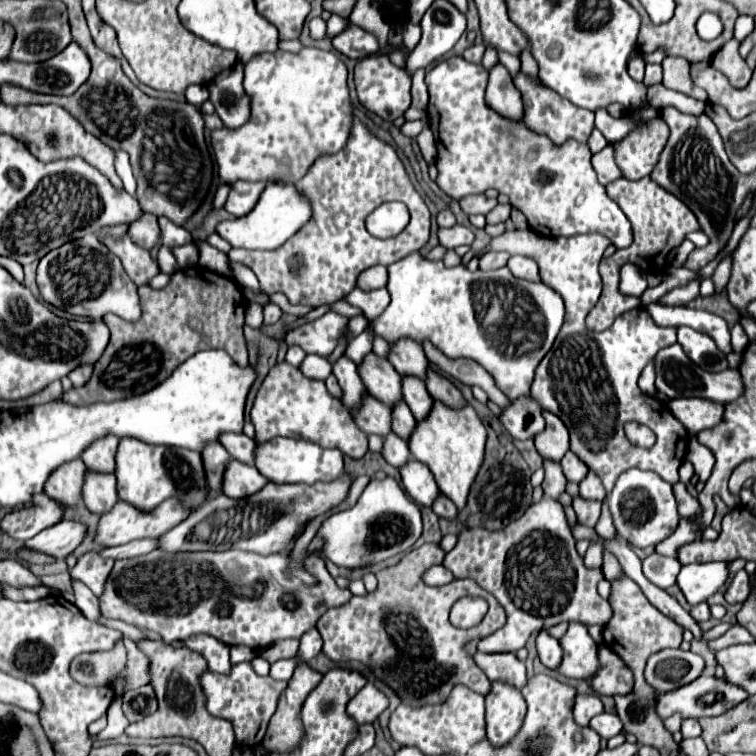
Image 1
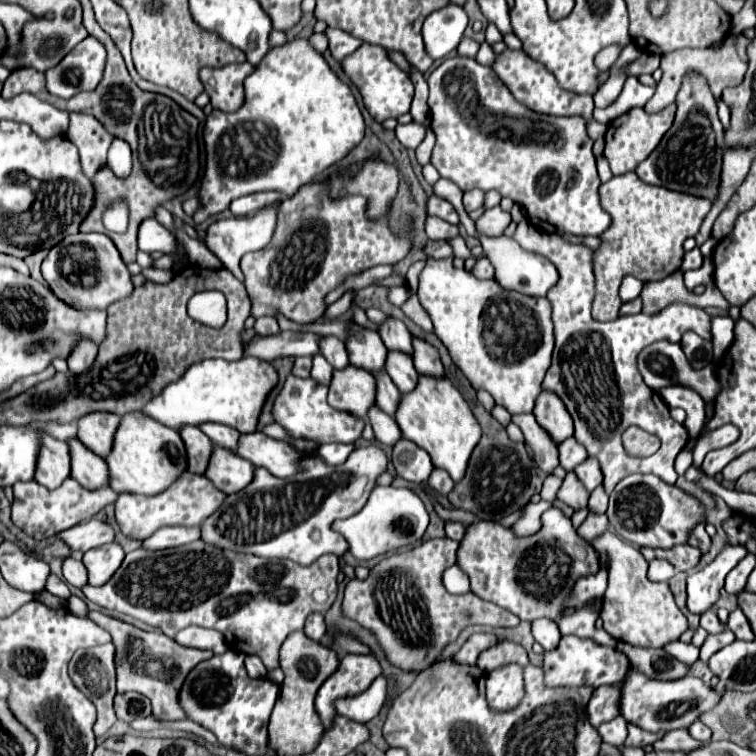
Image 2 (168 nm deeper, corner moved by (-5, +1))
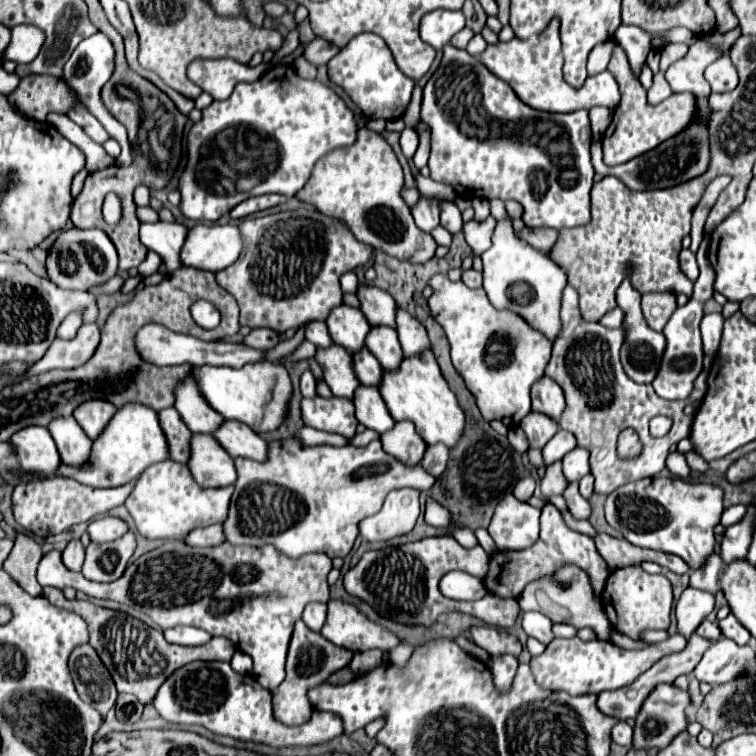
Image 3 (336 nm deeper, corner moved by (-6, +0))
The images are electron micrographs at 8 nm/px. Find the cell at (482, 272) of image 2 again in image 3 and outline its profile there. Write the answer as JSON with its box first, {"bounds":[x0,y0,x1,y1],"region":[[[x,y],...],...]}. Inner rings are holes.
{"bounds":[462,268,482,288],"region":[[[474,268],[472,270],[466,270],[466,272],[462,272],[462,282],[468,288],[482,288],[482,274],[476,272]]]}

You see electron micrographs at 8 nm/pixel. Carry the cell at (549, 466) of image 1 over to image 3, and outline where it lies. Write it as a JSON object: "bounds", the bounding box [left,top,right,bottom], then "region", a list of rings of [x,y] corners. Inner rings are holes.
{"bounds":[520,412,558,448],"region":[[[530,412],[520,422],[520,428],[526,432],[528,442],[530,442],[532,448],[542,448],[558,432],[556,420],[552,420],[546,414],[540,414],[540,412]]]}

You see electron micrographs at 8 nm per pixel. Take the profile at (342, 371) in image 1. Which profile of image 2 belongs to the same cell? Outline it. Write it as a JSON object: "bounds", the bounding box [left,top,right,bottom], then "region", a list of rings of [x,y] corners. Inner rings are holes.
{"bounds":[321,337,349,369],"region":[[[327,337],[323,339],[323,351],[321,355],[331,363],[333,369],[345,369],[349,365],[349,353],[343,341],[337,337]]]}

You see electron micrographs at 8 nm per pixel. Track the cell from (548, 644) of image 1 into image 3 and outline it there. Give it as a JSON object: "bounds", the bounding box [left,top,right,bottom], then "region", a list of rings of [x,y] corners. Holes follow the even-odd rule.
{"bounds":[522,612,554,644],"region":[[[524,612],[522,628],[524,628],[524,632],[528,636],[540,640],[542,644],[550,644],[554,640],[552,622],[544,614],[540,614],[540,612]]]}

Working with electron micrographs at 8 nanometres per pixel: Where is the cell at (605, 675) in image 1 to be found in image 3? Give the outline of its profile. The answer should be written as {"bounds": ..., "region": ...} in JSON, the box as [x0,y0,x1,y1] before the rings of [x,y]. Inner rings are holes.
{"bounds":[632,684,690,750],"region":[[[660,684],[644,702],[640,714],[636,716],[636,724],[634,724],[634,738],[632,738],[632,746],[636,750],[650,750],[650,748],[664,748],[668,746],[668,742],[682,730],[686,730],[686,706],[690,704],[688,692],[678,690],[676,686],[670,684]]]}

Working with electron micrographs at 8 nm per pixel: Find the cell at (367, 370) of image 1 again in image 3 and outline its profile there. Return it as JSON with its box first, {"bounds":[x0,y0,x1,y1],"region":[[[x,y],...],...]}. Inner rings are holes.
{"bounds":[326,304,370,352],"region":[[[340,304],[338,308],[332,308],[326,318],[328,332],[332,336],[332,342],[348,348],[350,352],[358,352],[364,348],[366,334],[370,330],[368,320],[358,308]]]}

